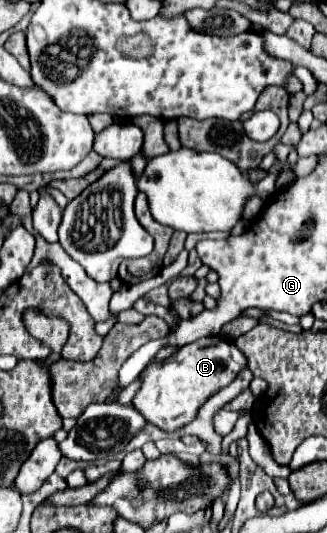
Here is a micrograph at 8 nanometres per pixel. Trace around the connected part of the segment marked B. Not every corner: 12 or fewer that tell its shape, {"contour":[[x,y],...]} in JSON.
{"contour":[[204,337],[152,365],[134,395],[162,431],[248,367],[230,341]]}

